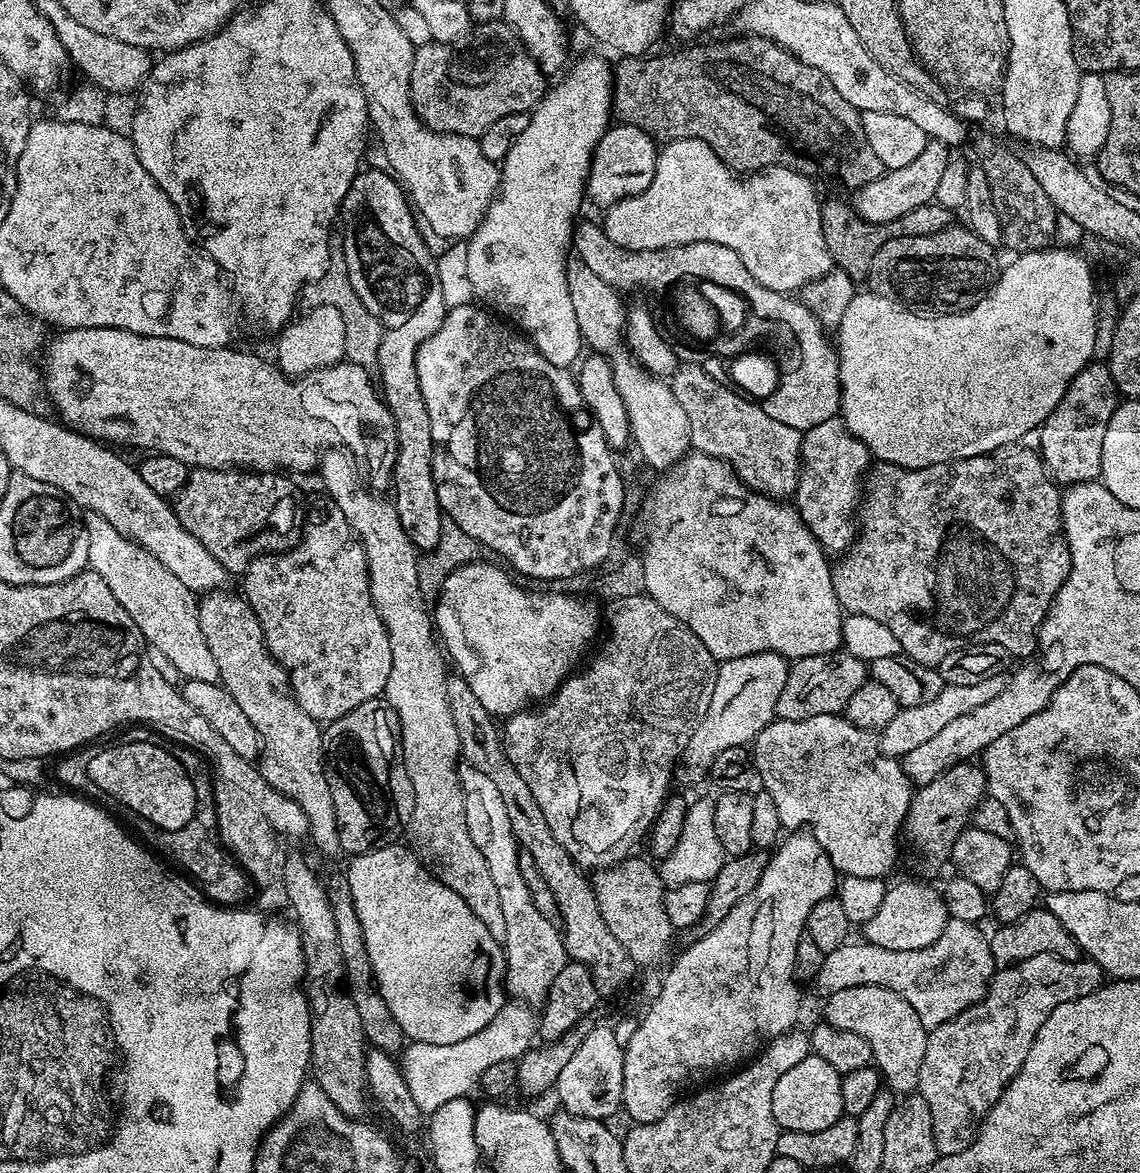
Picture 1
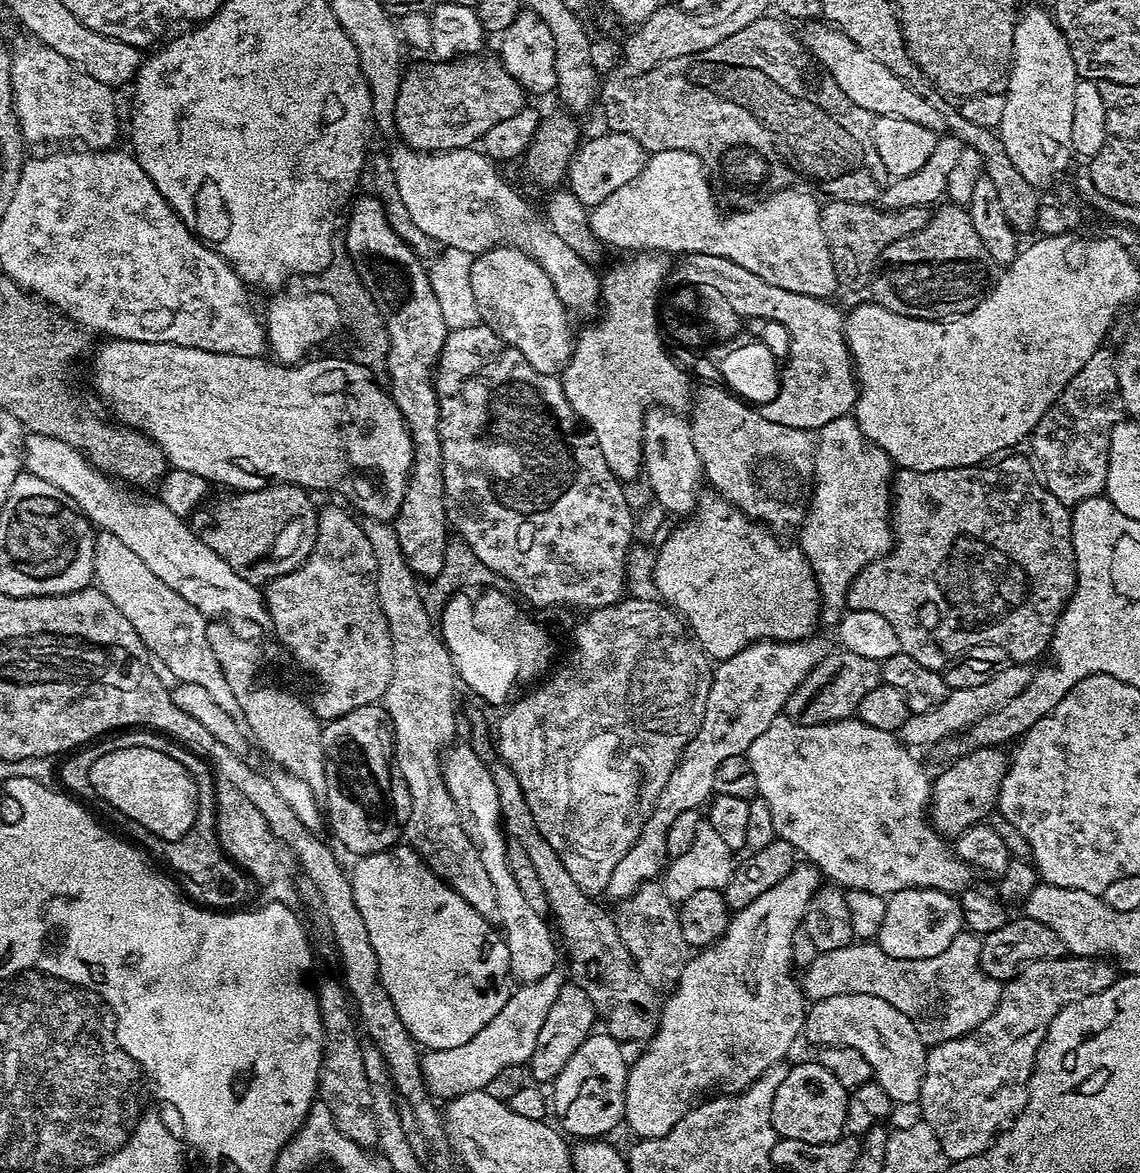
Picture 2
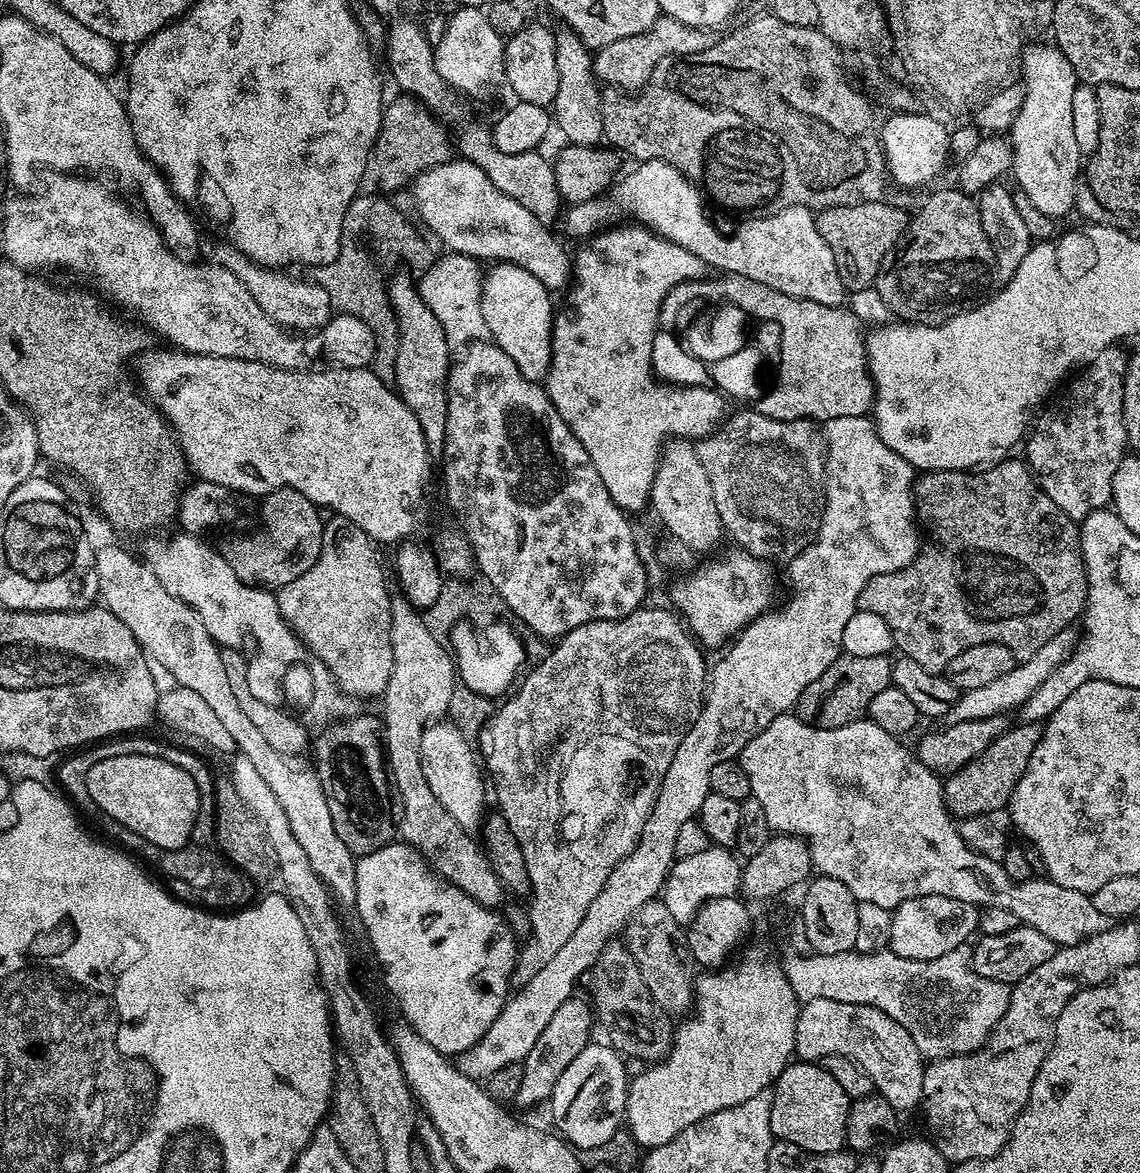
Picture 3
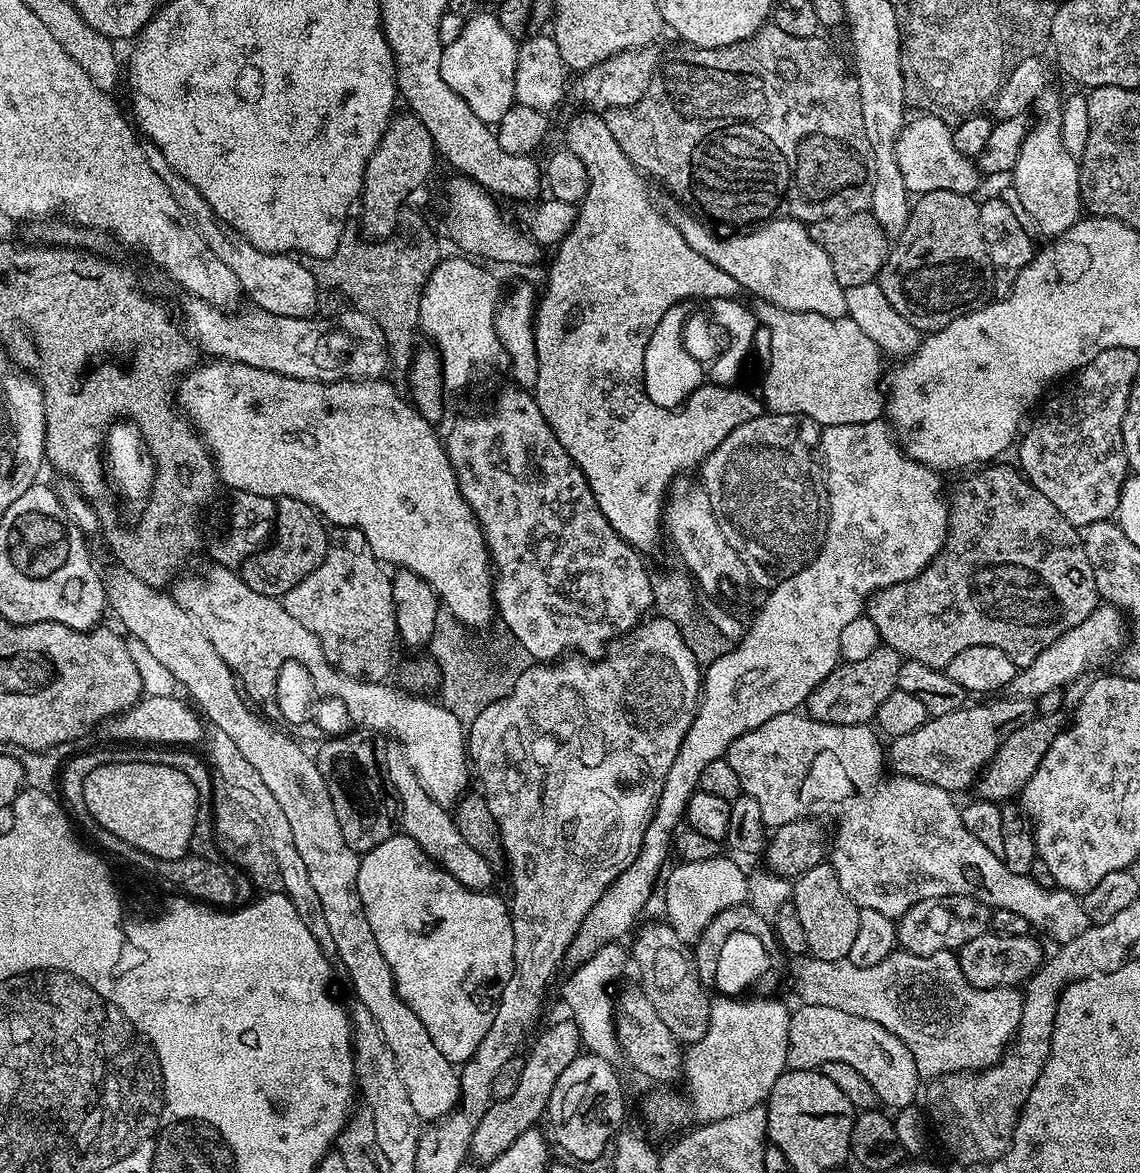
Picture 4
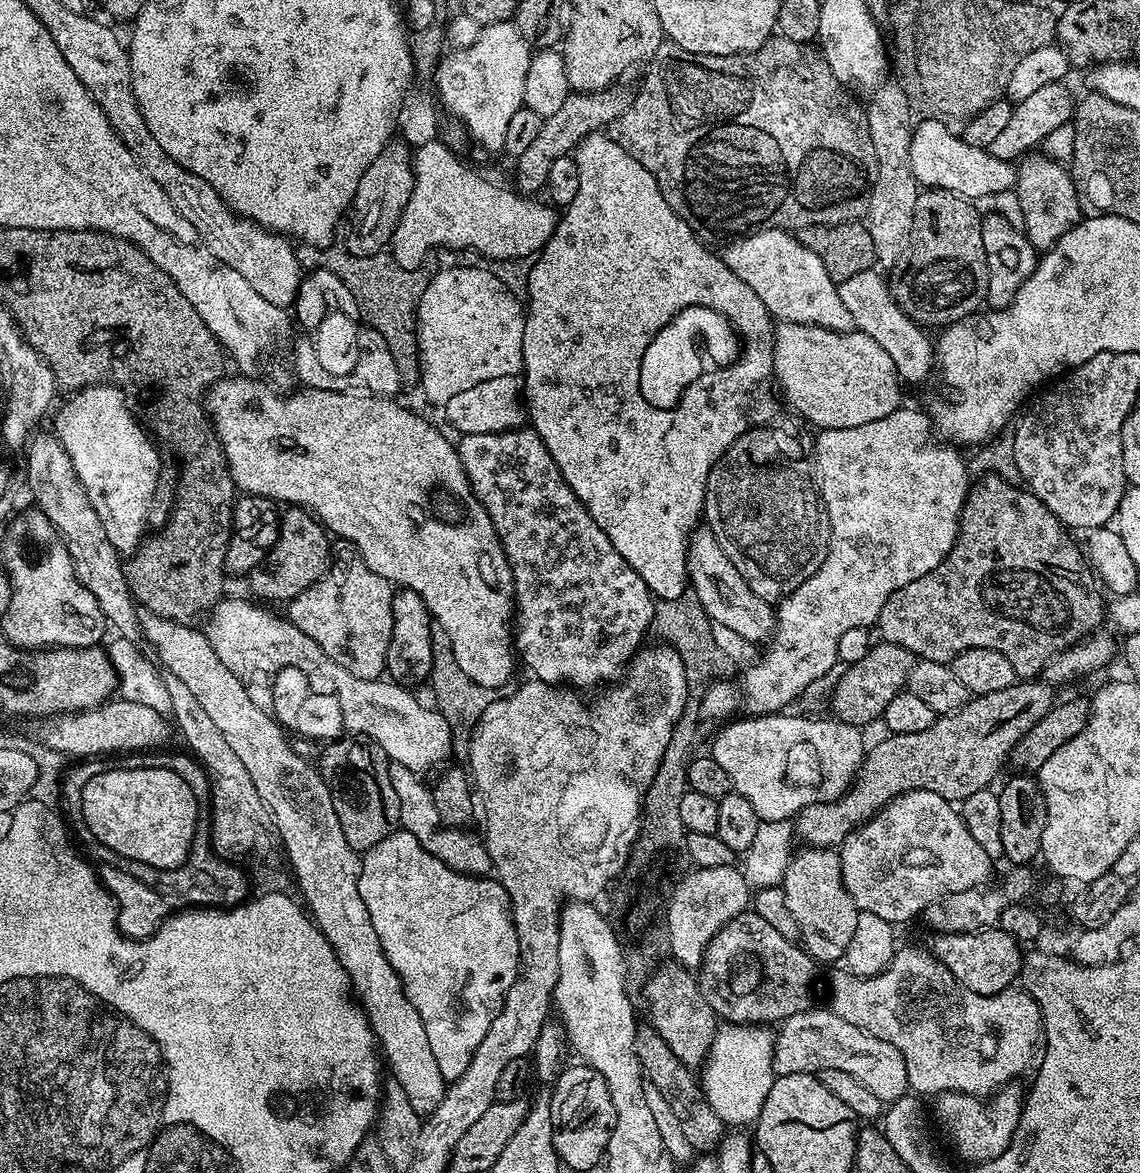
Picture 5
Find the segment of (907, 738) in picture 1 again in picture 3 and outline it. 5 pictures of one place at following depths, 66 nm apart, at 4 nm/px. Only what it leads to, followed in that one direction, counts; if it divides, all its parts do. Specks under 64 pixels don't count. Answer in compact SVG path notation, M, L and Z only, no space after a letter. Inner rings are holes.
M1072 626L1066 627L1054 638L1050 638L1050 642L1042 646L1042 650L1037 650L1029 660L1017 662L1007 674L1002 674L996 681L990 682L990 686L978 686L978 690L969 692L961 691L960 697L947 714L947 723L974 722L978 718L1015 713L1027 702L1030 694L1034 694L1034 690L1038 690L1038 686L1042 686L1042 682L1046 682L1046 678L1050 678L1050 674L1054 674L1057 666L1071 654L1077 639L1077 629Z

